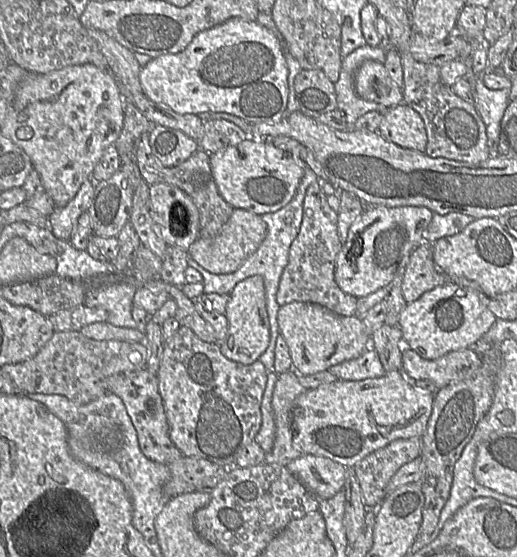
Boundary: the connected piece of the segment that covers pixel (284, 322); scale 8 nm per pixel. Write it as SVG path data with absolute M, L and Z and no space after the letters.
M291 302L281 306L277 324L279 335L288 345L292 369L298 375L312 375L358 358L370 346L370 335L361 318L339 316L318 304Z

